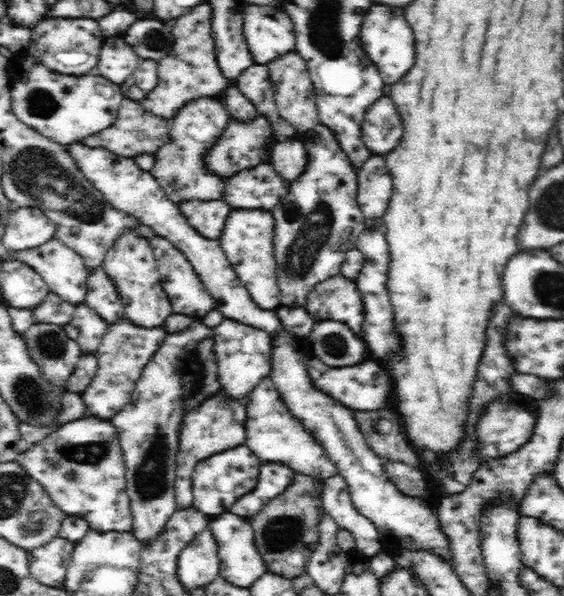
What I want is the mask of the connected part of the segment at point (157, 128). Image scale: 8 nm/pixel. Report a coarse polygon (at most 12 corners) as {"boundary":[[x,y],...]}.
{"boundary":[[132,98],[108,129],[81,143],[119,157],[155,156],[172,121]]}

